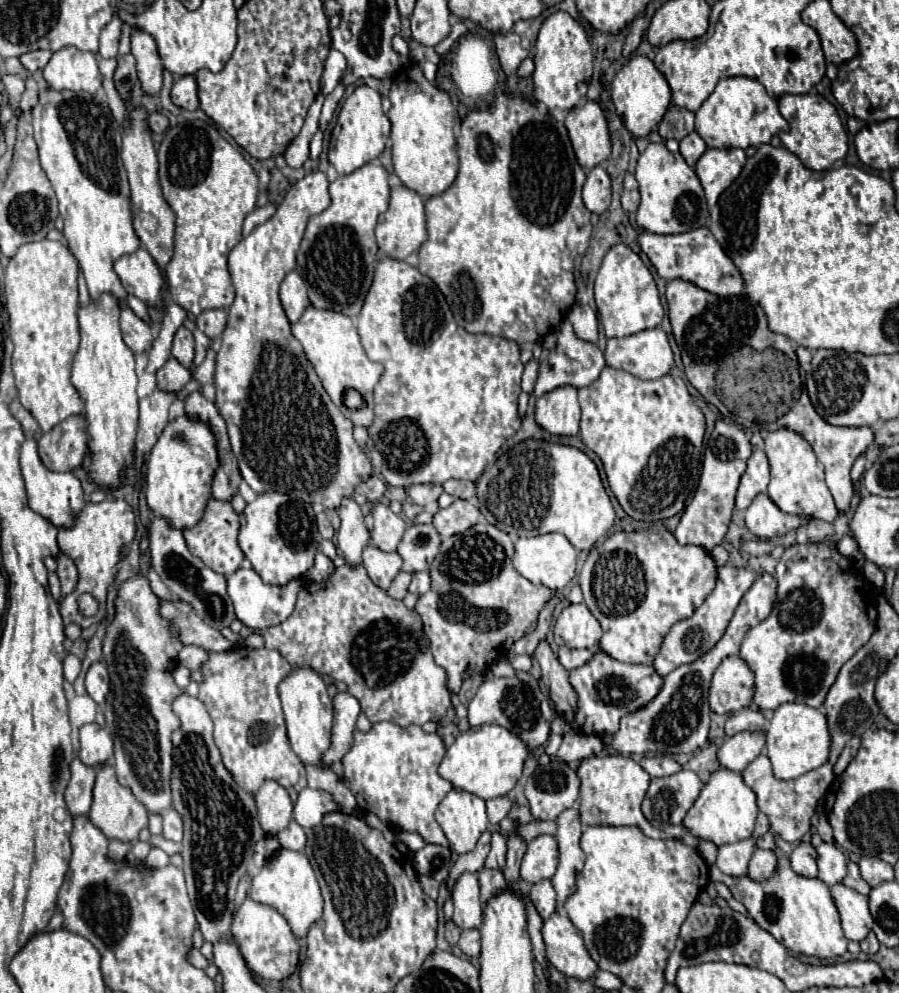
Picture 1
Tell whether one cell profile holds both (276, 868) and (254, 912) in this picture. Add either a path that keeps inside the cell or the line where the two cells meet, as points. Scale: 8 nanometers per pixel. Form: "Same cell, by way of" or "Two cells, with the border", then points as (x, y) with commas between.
Two cells, with the border (247, 895), (253, 901), (269, 905), (269, 907), (273, 907), (273, 909), (276, 909), (283, 915), (293, 935), (302, 944)

